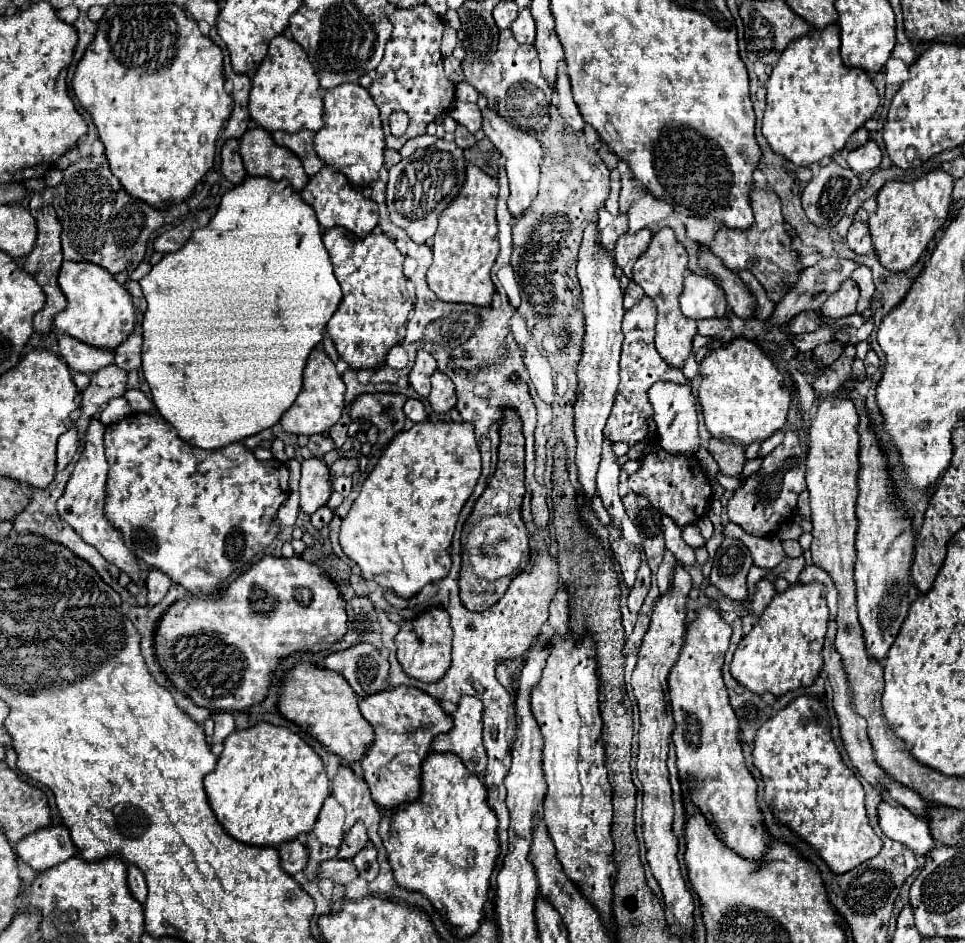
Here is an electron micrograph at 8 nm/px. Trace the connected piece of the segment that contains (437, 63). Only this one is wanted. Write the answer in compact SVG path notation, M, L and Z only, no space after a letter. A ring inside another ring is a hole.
M419 5L415 9L395 9L389 19L393 23L393 35L385 45L381 63L375 69L377 75L369 87L369 95L381 111L387 147L399 151L407 139L423 135L431 121L451 111L455 103L455 83L445 77L443 55L439 51L445 23L431 11L429 5ZM393 111L405 111L409 115L407 133L401 137L395 137L389 129L389 115Z

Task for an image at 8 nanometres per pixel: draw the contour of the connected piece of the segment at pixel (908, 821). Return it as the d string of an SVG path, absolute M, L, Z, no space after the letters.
M883 799L879 805L879 825L891 841L907 845L917 855L927 855L933 847L929 823L903 809L903 805L891 805L889 799Z

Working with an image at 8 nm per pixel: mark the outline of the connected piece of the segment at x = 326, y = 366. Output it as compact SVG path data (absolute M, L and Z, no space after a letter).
M313 349L305 371L303 371L303 391L299 393L297 401L293 403L293 407L281 417L281 425L287 433L295 433L295 435L315 435L315 433L323 433L327 431L331 425L335 425L341 417L341 411L345 407L345 383L341 381L339 373L335 371L335 363L327 357L327 353L323 349Z

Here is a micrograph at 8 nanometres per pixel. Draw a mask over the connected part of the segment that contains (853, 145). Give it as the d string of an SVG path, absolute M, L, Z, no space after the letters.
M861 127L861 129L857 129L851 137L849 137L849 141L847 141L847 145L845 145L845 153L849 153L849 151L853 151L853 149L857 149L857 147L861 147L865 141L869 139L869 131L865 129L865 127Z

